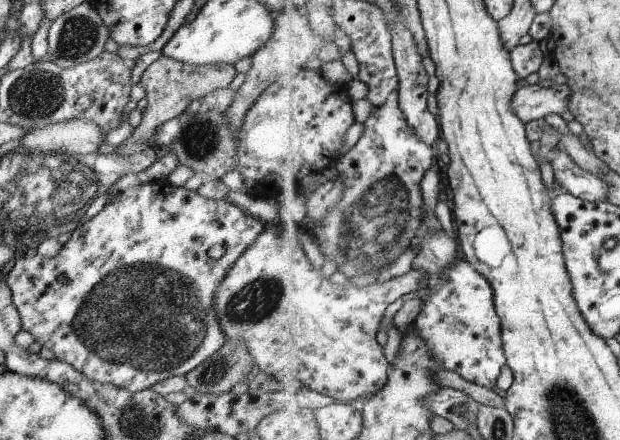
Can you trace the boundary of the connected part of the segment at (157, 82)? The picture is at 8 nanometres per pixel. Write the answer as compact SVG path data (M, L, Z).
M163 55L156 58L140 77L140 83L145 91L145 99L148 103L147 108L142 113L140 124L132 131L130 138L116 146L115 153L120 156L130 156L139 153L143 148L149 147L148 139L153 136L157 125L171 118L176 118L190 105L193 99L227 88L236 75L235 70L234 66L224 63L194 66Z

